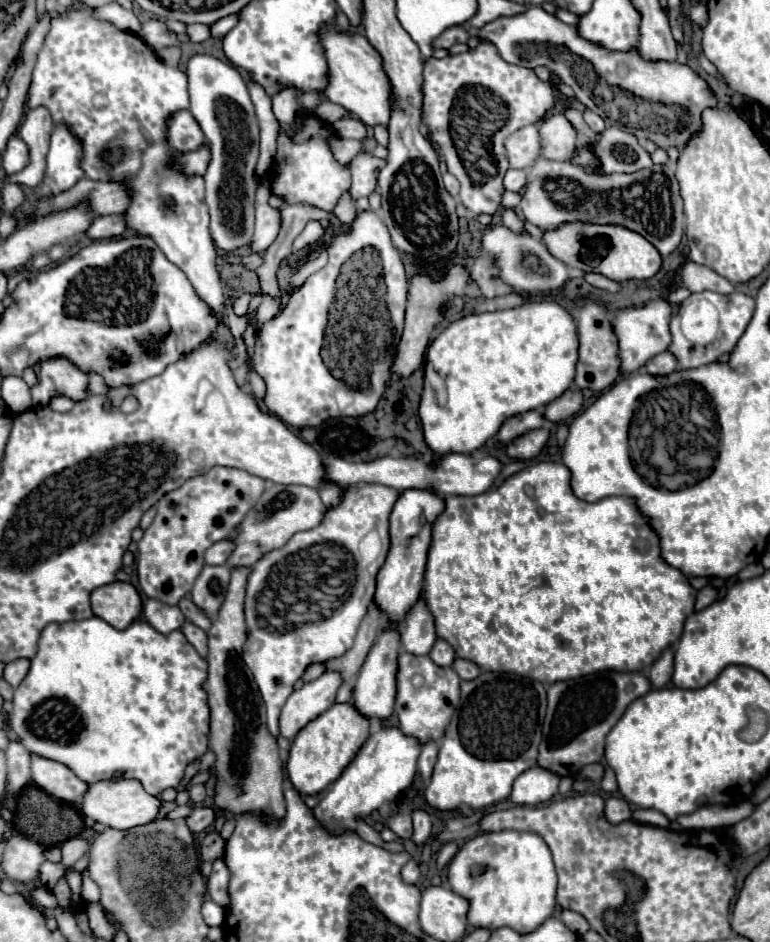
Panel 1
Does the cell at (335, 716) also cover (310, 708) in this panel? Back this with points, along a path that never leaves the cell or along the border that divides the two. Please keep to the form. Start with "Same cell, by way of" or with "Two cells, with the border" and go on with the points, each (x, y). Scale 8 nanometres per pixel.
Two cells, with the border (292, 742), (294, 737), (310, 721), (322, 715), (324, 711), (327, 711), (335, 703)

